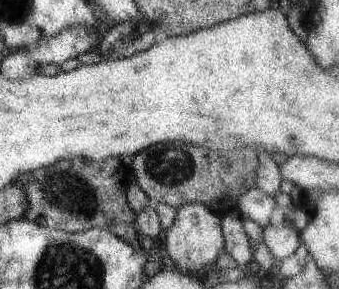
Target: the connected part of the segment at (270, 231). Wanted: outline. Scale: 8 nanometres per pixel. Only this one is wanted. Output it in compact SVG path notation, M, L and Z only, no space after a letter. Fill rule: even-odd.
M269 223L263 228L263 242L275 257L276 262L280 263L298 249L300 236L292 225L286 223L272 225Z

